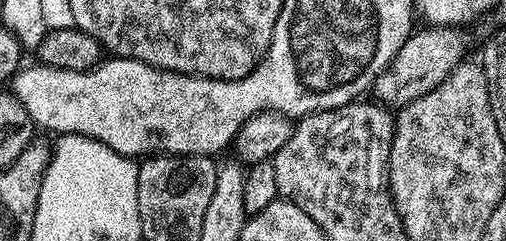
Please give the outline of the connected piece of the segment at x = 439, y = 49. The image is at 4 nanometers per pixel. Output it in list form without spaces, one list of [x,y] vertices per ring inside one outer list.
[[[433,25],[427,31],[416,30],[404,45],[395,53],[395,57],[374,78],[371,88],[374,95],[384,106],[400,109],[411,101],[431,93],[462,62],[465,51],[457,40],[458,32],[443,25]]]

